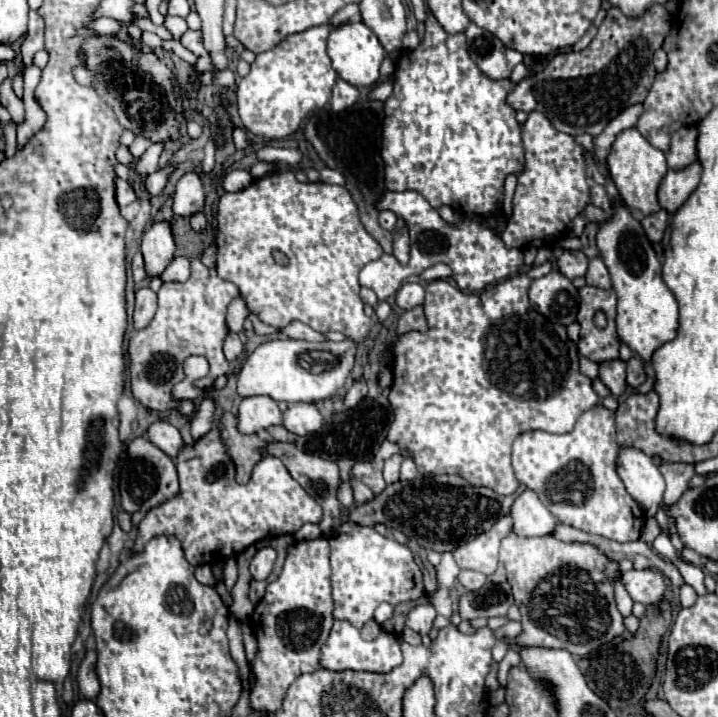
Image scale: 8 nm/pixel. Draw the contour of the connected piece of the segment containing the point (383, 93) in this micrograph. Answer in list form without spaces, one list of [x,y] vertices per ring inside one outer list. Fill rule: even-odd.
[[[394,77],[390,81],[386,81],[386,83],[376,85],[374,89],[370,89],[370,97],[378,97],[380,101],[386,101],[390,97],[390,93],[392,93],[392,83],[394,83]]]

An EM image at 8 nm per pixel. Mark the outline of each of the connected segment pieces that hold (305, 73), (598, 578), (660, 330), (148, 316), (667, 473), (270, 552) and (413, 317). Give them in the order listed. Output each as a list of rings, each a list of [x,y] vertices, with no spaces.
[[[318,25],[284,37],[274,49],[258,53],[250,73],[238,85],[238,111],[244,127],[266,139],[282,139],[302,127],[310,113],[322,109],[332,95],[338,73],[326,55],[326,39],[334,25]]]
[[[510,533],[500,547],[500,561],[506,567],[506,575],[508,575],[508,583],[512,587],[512,595],[514,601],[522,613],[522,633],[516,635],[512,641],[514,645],[508,649],[506,657],[500,661],[498,667],[498,683],[504,687],[506,685],[506,677],[508,677],[508,669],[512,665],[520,663],[520,649],[526,647],[546,647],[546,649],[566,649],[572,655],[580,655],[584,657],[586,653],[598,649],[600,645],[612,641],[614,637],[624,633],[624,623],[622,623],[622,615],[616,609],[614,603],[614,591],[612,591],[612,583],[614,577],[618,575],[618,563],[610,561],[608,557],[604,557],[594,545],[588,543],[564,543],[554,539],[552,535],[544,535],[544,537],[518,537],[514,533]]]
[[[618,199],[612,203],[616,205],[614,213],[608,221],[598,225],[596,245],[604,265],[608,267],[612,289],[618,295],[618,337],[628,343],[630,349],[642,357],[642,361],[648,363],[654,349],[676,337],[678,301],[662,281],[662,265],[656,259],[652,243],[648,241],[640,221],[628,211],[628,207],[620,205]]]
[[[140,287],[136,291],[136,307],[134,307],[134,327],[144,329],[156,313],[156,293],[150,287]]]
[[[654,457],[654,463],[658,465],[660,473],[666,479],[664,503],[666,505],[672,505],[688,489],[688,483],[690,483],[692,475],[696,473],[694,471],[694,465],[692,463],[688,463],[688,465],[686,463],[668,463],[668,461],[662,461],[658,457]]]
[[[262,547],[252,563],[250,563],[250,573],[254,579],[266,579],[272,571],[272,565],[274,565],[274,559],[276,559],[276,551],[272,547]]]
[[[422,305],[414,307],[414,309],[408,309],[400,315],[400,321],[398,321],[398,335],[410,331],[410,329],[418,329],[418,331],[424,331],[428,329],[428,323],[426,323],[426,315],[424,315],[424,309]]]

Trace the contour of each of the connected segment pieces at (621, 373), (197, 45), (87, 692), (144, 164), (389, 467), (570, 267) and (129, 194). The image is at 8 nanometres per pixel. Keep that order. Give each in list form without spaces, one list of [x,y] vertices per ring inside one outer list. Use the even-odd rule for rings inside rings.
[[[612,359],[600,363],[600,379],[612,391],[612,397],[620,397],[626,389],[626,361]]]
[[[188,29],[188,31],[182,35],[180,43],[182,43],[188,51],[192,51],[196,57],[206,55],[206,49],[204,49],[204,45],[202,45],[202,33],[200,33],[200,31]]]
[[[88,651],[84,661],[80,663],[78,687],[80,687],[80,693],[84,695],[84,699],[94,701],[98,697],[100,683],[98,683],[98,677],[96,677],[96,651]]]
[[[152,143],[152,145],[146,149],[146,153],[138,159],[136,171],[142,173],[142,175],[154,173],[154,171],[158,169],[158,159],[160,159],[162,151],[164,151],[164,143]]]
[[[400,453],[392,455],[392,457],[390,457],[390,459],[385,462],[383,469],[383,477],[388,485],[399,481],[401,463],[402,457],[400,457]]]
[[[562,251],[558,255],[558,269],[570,279],[582,277],[588,269],[588,257],[582,251]]]
[[[116,179],[116,201],[120,207],[126,207],[130,205],[132,201],[136,199],[136,193],[132,189],[132,185],[128,181],[122,181],[122,179]]]

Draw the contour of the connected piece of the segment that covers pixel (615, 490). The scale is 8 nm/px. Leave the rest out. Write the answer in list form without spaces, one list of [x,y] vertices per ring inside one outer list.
[[[598,403],[578,419],[570,433],[520,433],[512,445],[512,467],[518,483],[532,489],[560,523],[628,543],[640,539],[644,511],[624,489],[616,473],[616,455],[614,413]]]

